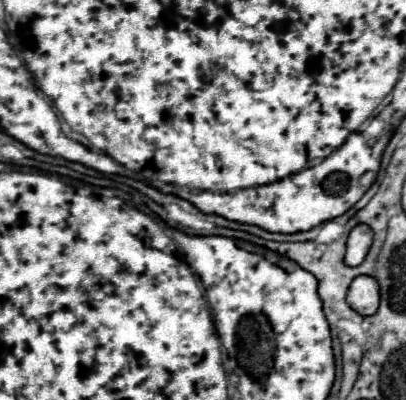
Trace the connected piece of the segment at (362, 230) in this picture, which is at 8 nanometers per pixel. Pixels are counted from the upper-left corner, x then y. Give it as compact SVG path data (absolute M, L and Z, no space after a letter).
M357 224L347 240L347 254L345 254L347 266L359 266L369 254L371 244L373 244L373 230L367 224Z

